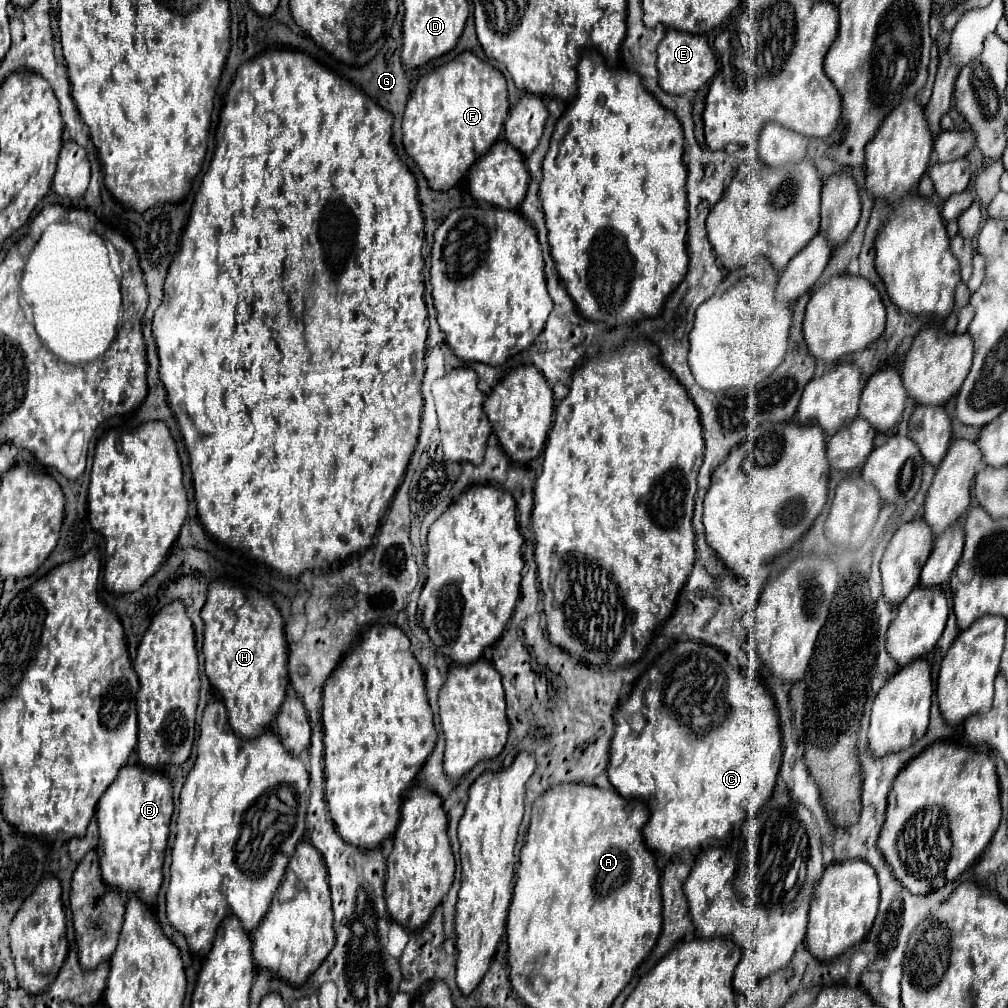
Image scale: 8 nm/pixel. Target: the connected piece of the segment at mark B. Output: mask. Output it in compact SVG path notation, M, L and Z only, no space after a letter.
M127 764L115 782L105 790L97 804L99 822L99 866L105 884L115 886L123 894L137 894L149 906L155 902L163 880L163 856L169 838L169 822L173 816L173 784L171 780L139 764Z

